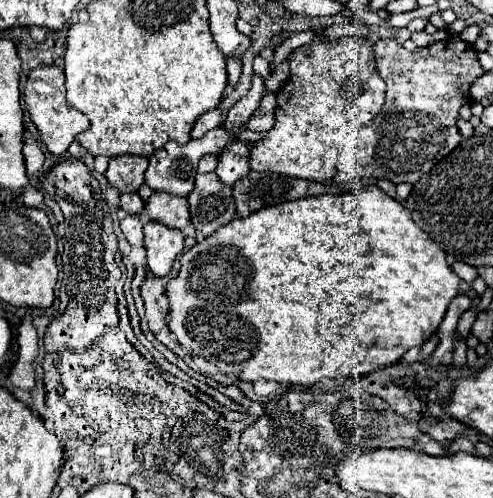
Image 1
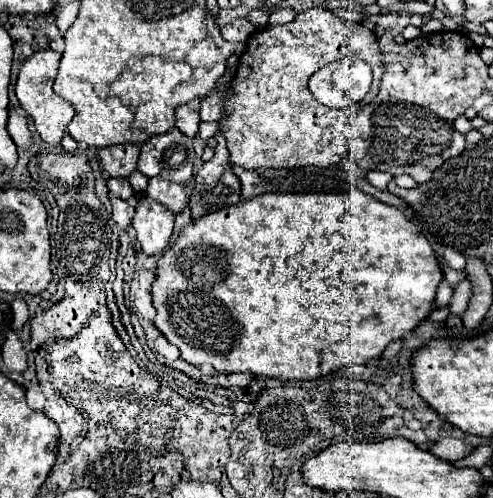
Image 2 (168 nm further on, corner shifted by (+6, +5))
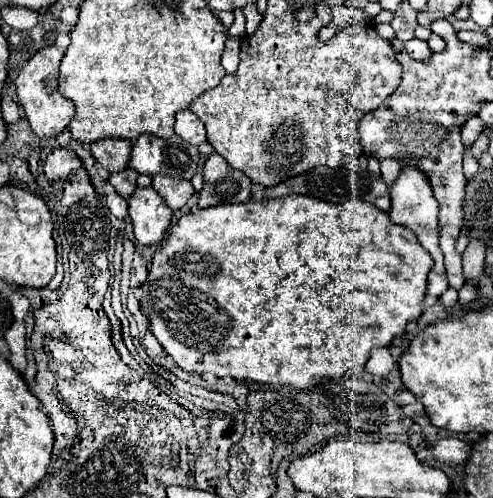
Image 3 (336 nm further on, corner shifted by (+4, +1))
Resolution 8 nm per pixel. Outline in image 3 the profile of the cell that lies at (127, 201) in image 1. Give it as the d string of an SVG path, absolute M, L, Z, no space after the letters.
M126 168L122 172L116 172L116 174L110 174L110 182L112 186L116 188L116 192L124 198L130 198L132 192L136 190L136 178L138 178L138 172L132 170L132 168Z

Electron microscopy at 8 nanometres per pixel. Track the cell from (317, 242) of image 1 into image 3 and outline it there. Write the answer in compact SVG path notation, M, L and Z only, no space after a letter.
M290 194L286 198L274 198L274 200L248 200L248 202L242 202L242 204L224 204L224 206L210 206L210 208L194 208L190 210L188 214L184 214L176 226L172 226L168 238L160 244L158 252L154 254L154 260L152 260L152 266L148 270L148 278L146 282L142 284L142 298L140 298L140 308L142 312L148 316L150 320L150 330L152 334L156 336L156 340L160 342L160 346L174 358L176 366L180 366L182 370L186 372L198 372L198 374L204 374L204 372L210 372L218 378L236 378L236 380L256 380L260 384L286 384L286 386L294 386L294 388L312 388L316 386L318 382L322 382L322 378L339 379L346 372L352 370L354 366L364 366L366 360L370 358L370 350L376 348L376 346L390 346L390 342L404 334L406 330L406 324L410 320L416 320L420 318L422 314L422 300L424 300L424 294L426 294L426 276L428 272L432 270L434 266L434 260L432 256L428 256L428 252L418 244L416 236L412 236L412 232L408 228L402 228L398 224L394 224L390 220L390 216L386 212L382 212L380 208L376 208L374 204L368 204L364 200L346 200L342 204L330 204L330 202L324 202L324 200L316 200L311 196L298 196L298 194Z

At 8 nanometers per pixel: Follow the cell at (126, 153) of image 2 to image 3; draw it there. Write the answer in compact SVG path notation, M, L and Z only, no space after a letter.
M104 138L92 144L92 156L110 174L120 172L122 168L128 166L130 150L132 150L132 142L124 138Z

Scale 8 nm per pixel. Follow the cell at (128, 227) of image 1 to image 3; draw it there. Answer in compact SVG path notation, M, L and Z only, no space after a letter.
M116 192L106 194L106 204L108 204L110 212L112 212L116 218L120 218L120 220L128 214L128 212L126 212L126 200L124 200L120 194L116 194Z

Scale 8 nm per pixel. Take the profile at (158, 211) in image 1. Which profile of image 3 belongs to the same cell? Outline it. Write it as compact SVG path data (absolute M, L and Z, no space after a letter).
M164 174L152 176L152 188L164 198L164 202L172 210L180 210L188 202L188 198L194 194L194 188L188 180L164 176Z

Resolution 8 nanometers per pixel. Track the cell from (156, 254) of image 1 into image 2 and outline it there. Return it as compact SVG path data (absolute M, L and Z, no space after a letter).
M144 196L136 206L132 226L136 230L136 240L140 242L144 254L154 256L160 254L170 242L174 228L174 214L166 210L162 204Z

